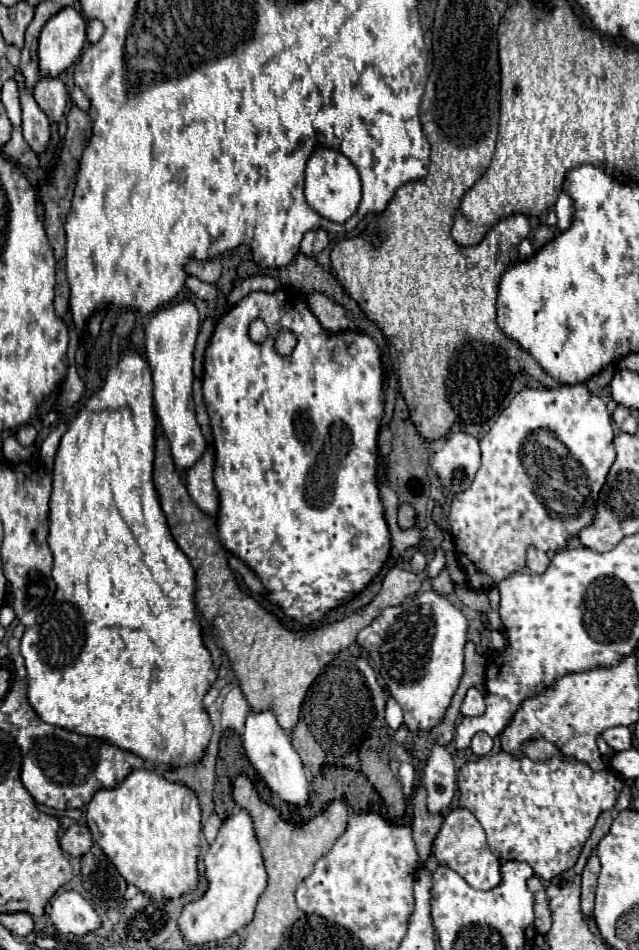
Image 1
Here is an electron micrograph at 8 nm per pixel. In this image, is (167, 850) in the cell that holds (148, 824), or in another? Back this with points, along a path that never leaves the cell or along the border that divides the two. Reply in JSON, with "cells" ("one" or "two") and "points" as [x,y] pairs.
{"cells":"one","points":[[153,836]]}

